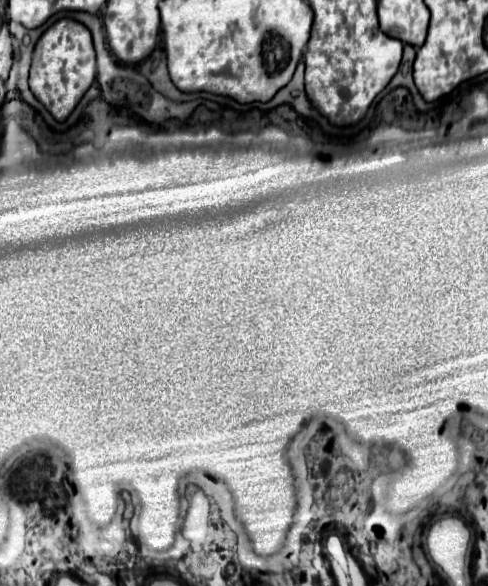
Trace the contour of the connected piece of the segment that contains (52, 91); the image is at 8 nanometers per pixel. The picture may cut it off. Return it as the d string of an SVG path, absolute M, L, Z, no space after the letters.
M74 19L56 21L36 43L32 69L30 69L30 89L34 97L50 111L56 121L66 121L74 111L78 101L84 97L88 87L96 77L96 55L92 45L92 35L82 23Z

